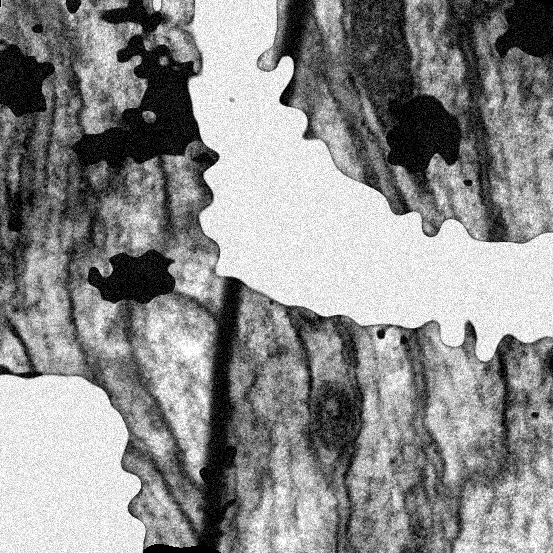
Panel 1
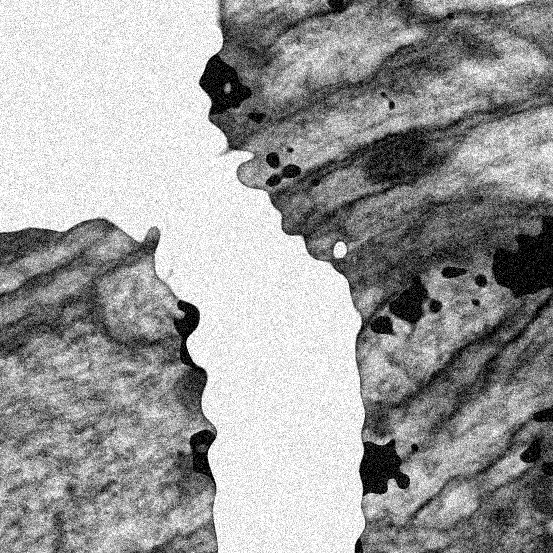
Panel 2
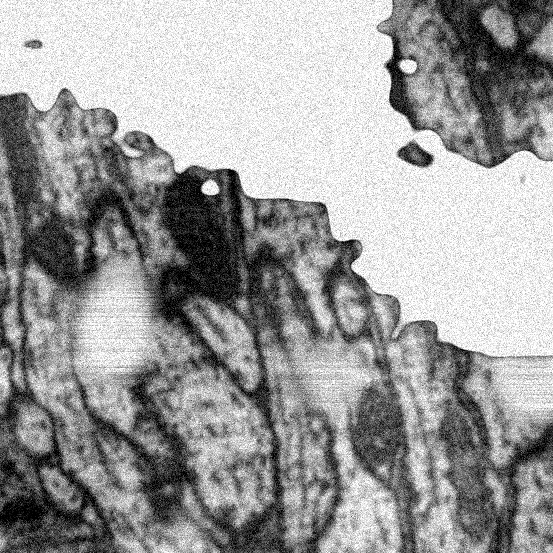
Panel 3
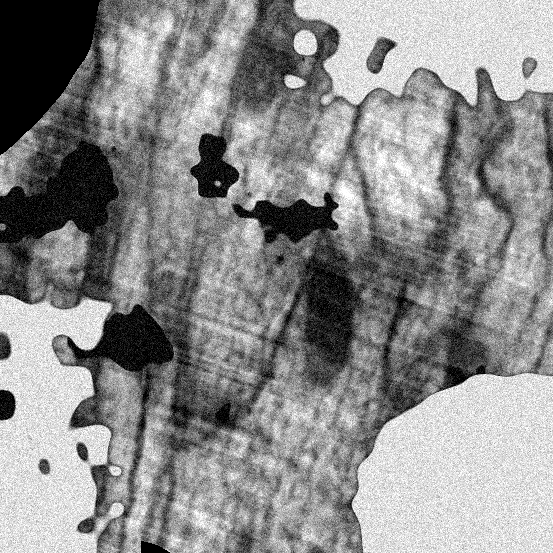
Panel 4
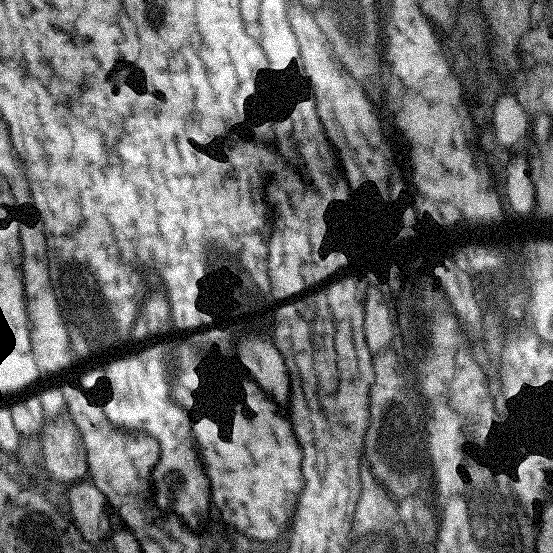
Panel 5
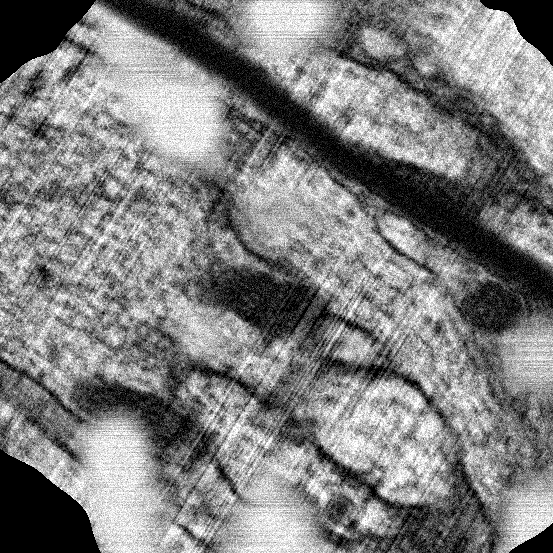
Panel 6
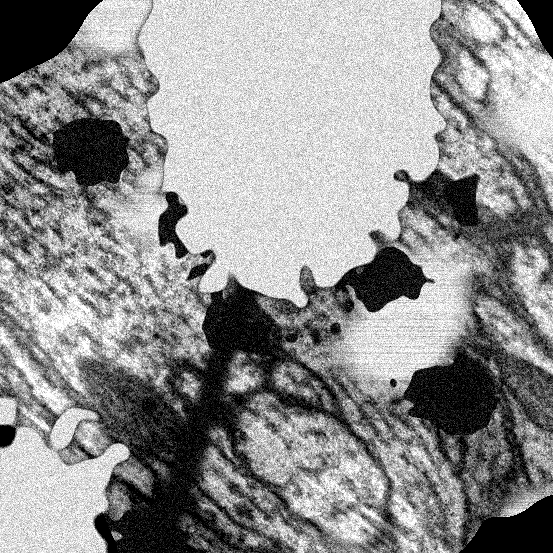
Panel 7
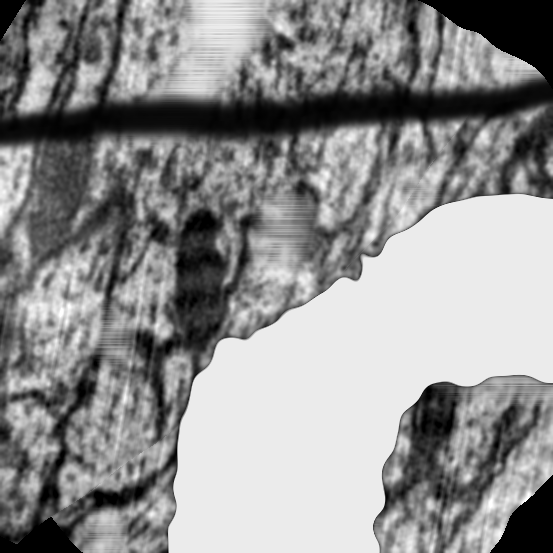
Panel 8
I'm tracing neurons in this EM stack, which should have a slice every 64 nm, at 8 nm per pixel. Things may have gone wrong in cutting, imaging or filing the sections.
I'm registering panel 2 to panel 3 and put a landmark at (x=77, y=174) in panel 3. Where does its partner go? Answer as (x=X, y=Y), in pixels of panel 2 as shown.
(x=204, y=489)

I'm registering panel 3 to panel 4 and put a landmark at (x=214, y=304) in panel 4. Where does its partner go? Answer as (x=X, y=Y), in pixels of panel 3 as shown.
(x=313, y=209)

